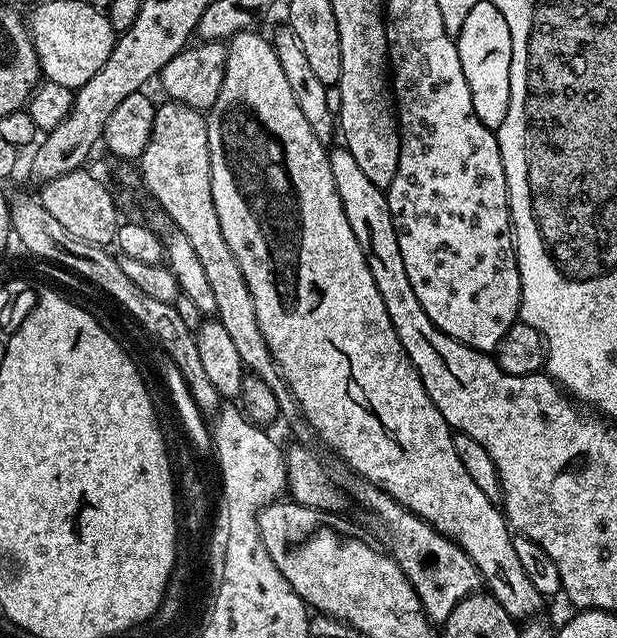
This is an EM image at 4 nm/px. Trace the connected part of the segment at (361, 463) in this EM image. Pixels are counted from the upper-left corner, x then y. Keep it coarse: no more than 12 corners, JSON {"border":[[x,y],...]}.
{"border":[[272,41],[227,42],[211,196],[300,417],[537,591],[455,453]]}

